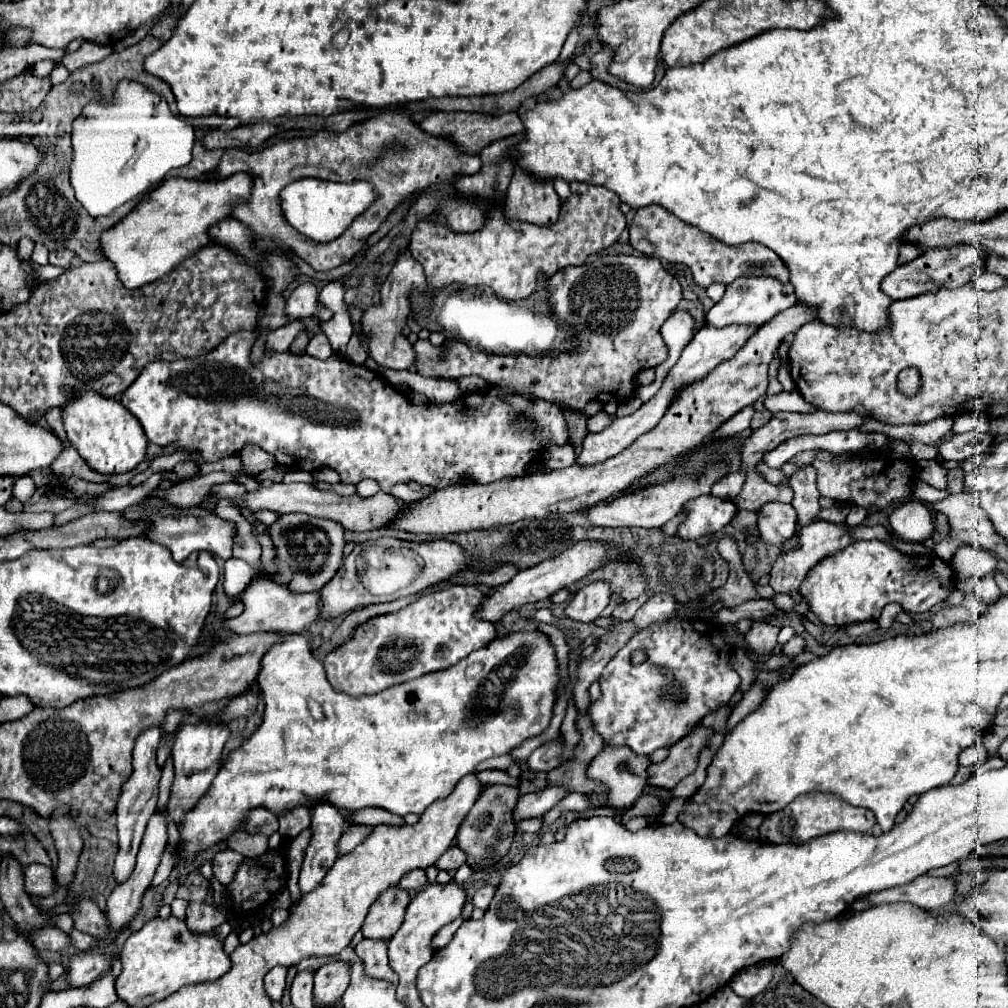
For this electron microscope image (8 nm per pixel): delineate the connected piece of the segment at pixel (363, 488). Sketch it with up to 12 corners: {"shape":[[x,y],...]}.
{"shape":[[360,481],[356,485],[356,495],[366,499],[378,493],[376,481]]}

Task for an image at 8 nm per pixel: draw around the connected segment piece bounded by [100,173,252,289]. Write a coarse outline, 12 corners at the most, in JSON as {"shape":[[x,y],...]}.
{"shape":[[252,177],[164,179],[100,237],[126,289],[210,245]]}

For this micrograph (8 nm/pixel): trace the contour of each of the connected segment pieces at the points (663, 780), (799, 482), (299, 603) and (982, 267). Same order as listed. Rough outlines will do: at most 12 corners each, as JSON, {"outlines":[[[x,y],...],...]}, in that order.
{"outlines":[[[696,727],[648,767],[648,785],[672,789],[698,765],[712,729]],[[798,467],[790,477],[798,527],[818,521],[816,469]],[[270,579],[244,593],[224,627],[302,633],[320,613],[318,593],[294,595]],[[974,245],[928,249],[882,281],[884,293],[910,299],[956,289],[986,271]]]}

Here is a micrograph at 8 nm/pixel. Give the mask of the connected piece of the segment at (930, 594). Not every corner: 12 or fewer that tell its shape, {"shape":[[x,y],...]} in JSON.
{"shape":[[850,543],[800,595],[820,623],[874,621],[884,605],[926,613],[954,571],[936,555]]}

